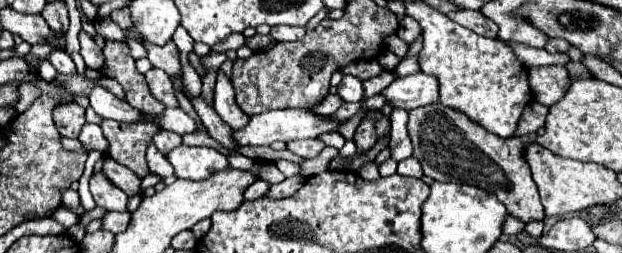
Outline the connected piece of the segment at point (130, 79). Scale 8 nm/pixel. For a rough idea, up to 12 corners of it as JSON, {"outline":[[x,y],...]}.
{"outline":[[126,39],[106,41],[102,75],[124,87],[126,101],[150,115],[164,105],[136,71]]}

